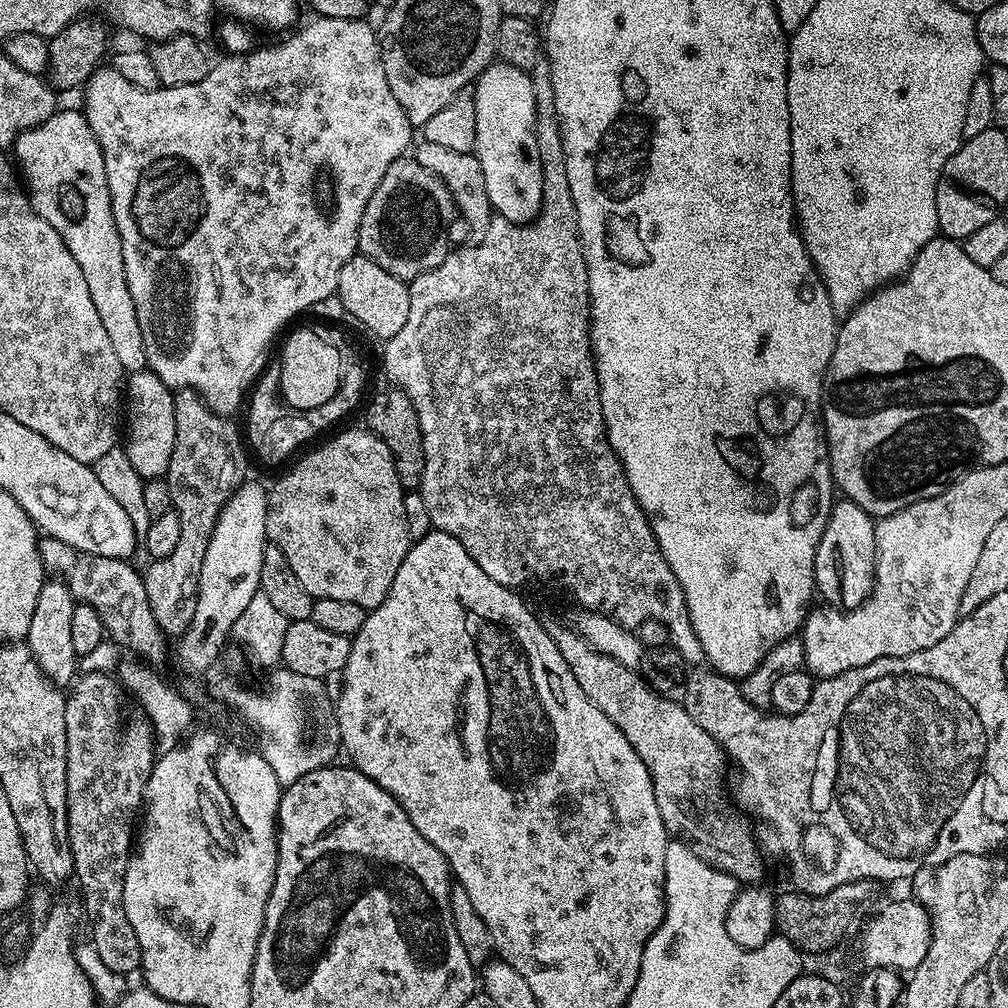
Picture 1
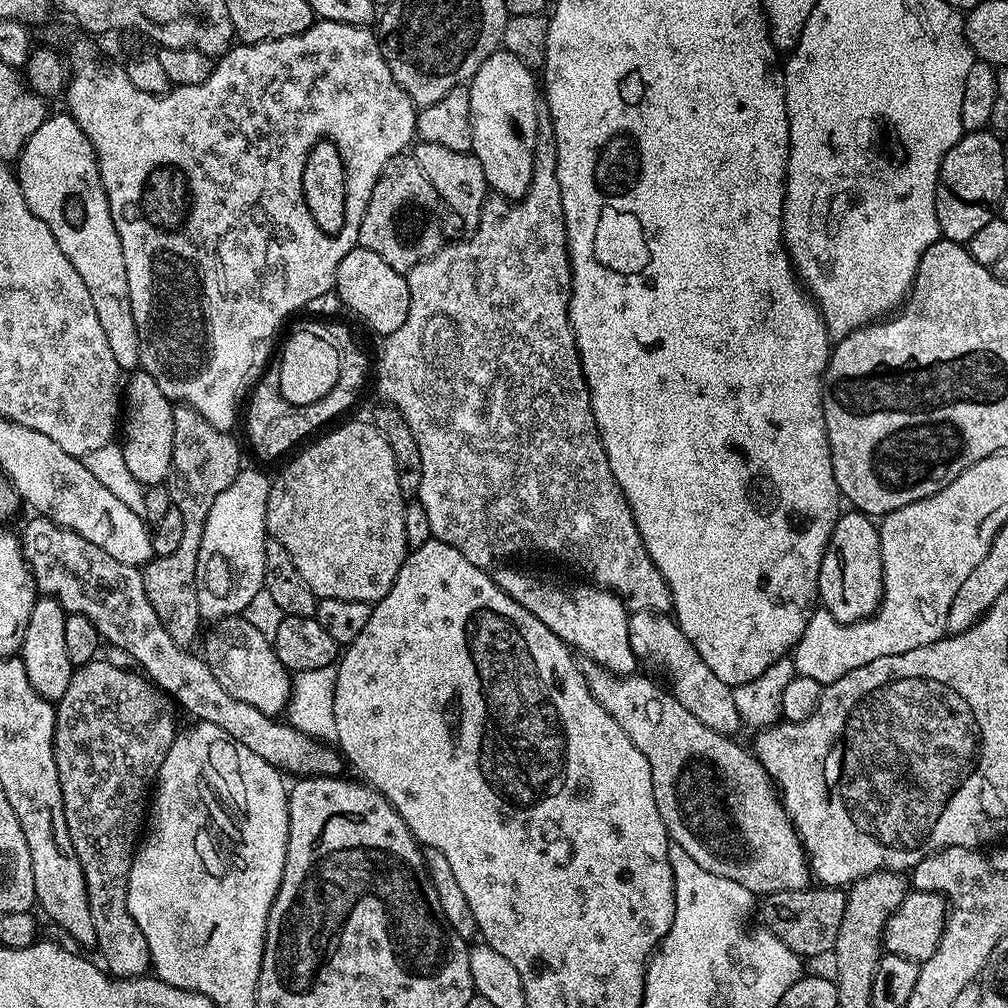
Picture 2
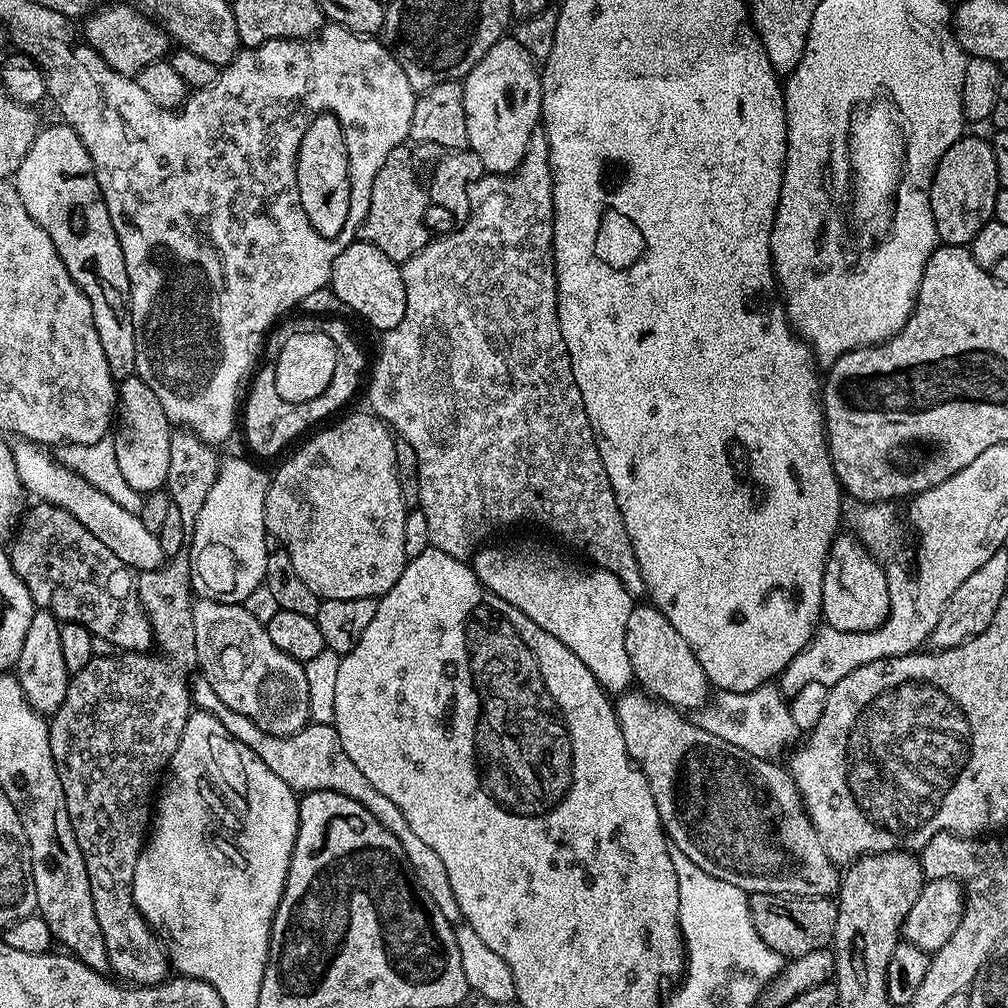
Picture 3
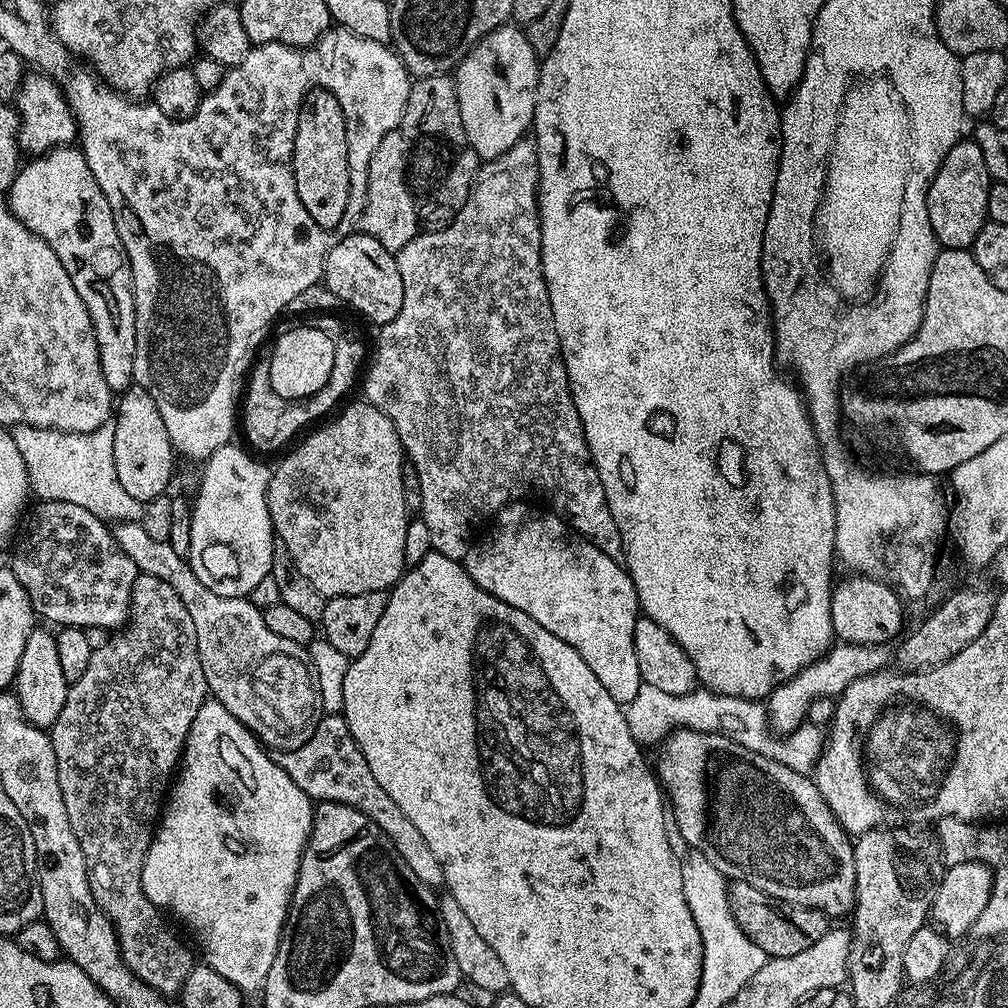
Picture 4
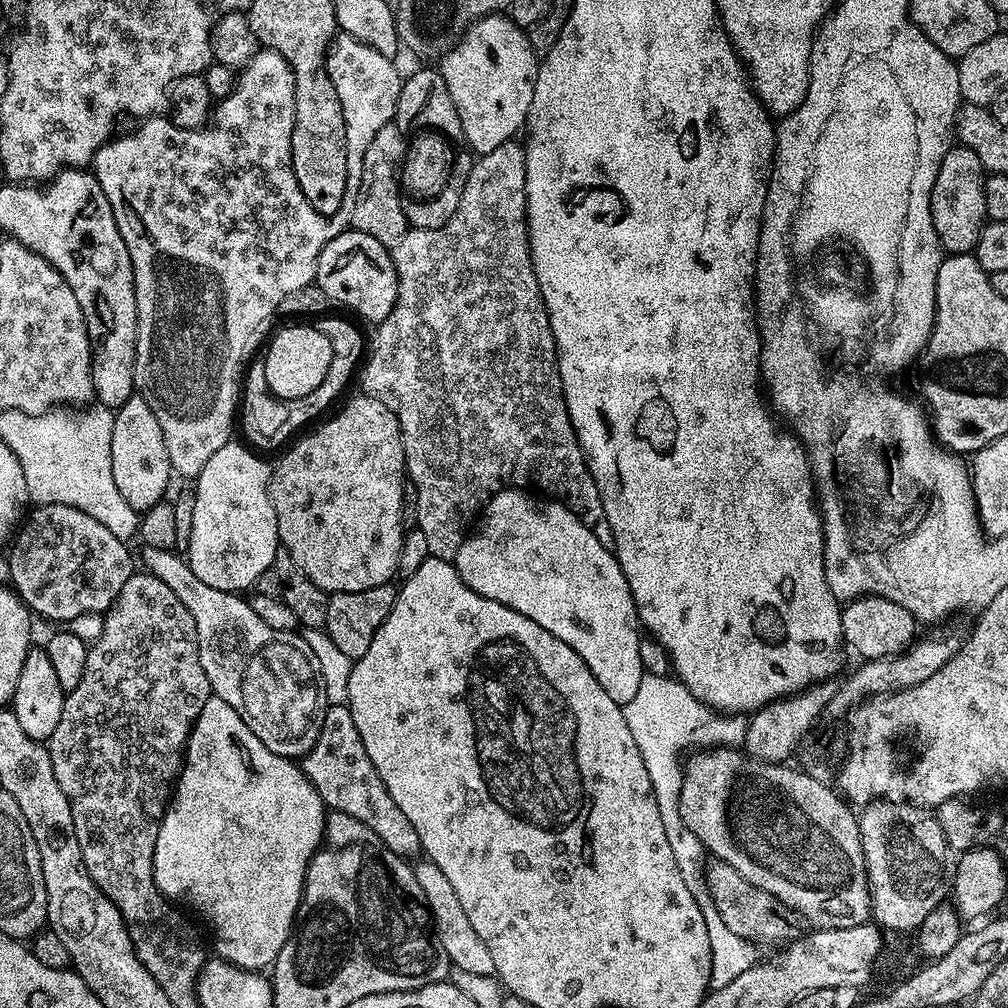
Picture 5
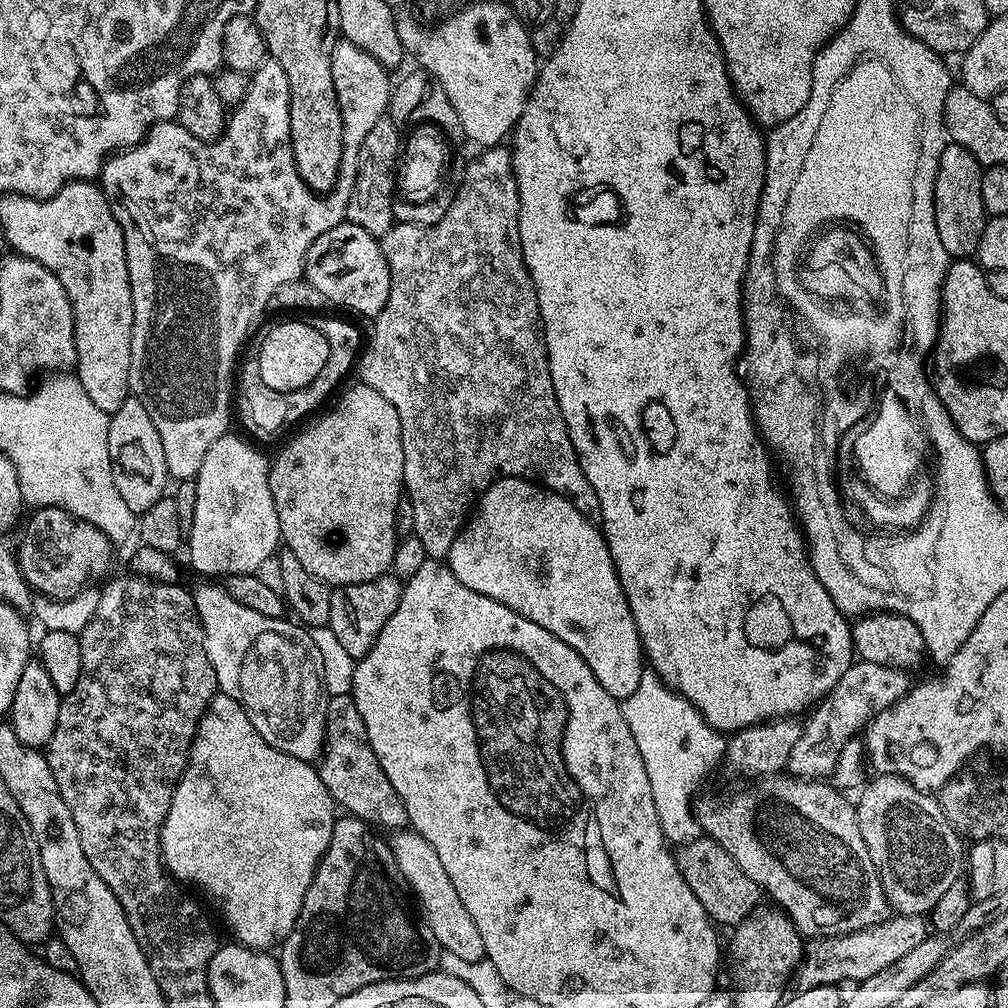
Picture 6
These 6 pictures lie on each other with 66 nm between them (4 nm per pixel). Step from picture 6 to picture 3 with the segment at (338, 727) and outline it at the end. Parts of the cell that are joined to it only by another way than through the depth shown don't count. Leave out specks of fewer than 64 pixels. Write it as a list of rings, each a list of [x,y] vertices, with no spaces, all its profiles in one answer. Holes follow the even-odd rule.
[[[245,716],[239,717],[238,723],[240,741],[250,746],[250,750],[254,750],[254,754],[258,754],[258,758],[262,758],[262,762],[266,762],[266,766],[270,766],[270,770],[274,770],[274,774],[278,774],[278,778],[282,778],[282,782],[286,782],[286,786],[290,786],[293,792],[303,794],[330,790],[362,802],[362,806],[366,806],[366,810],[370,810],[378,818],[378,822],[382,822],[382,826],[386,826],[386,830],[390,830],[390,834],[394,834],[394,838],[402,842],[402,850],[406,850],[406,858],[415,870],[418,882],[422,882],[422,890],[433,894],[450,893],[450,877],[446,875],[446,865],[442,863],[442,858],[438,858],[438,854],[430,850],[430,846],[426,846],[426,842],[422,842],[422,838],[418,838],[414,830],[410,830],[410,822],[402,818],[402,810],[398,810],[398,806],[394,806],[394,802],[390,802],[386,794],[374,790],[374,785],[366,779],[366,774],[362,774],[362,770],[354,766],[354,762],[342,748],[342,738],[338,738],[331,723],[309,722],[293,736],[275,736],[264,732]]]

